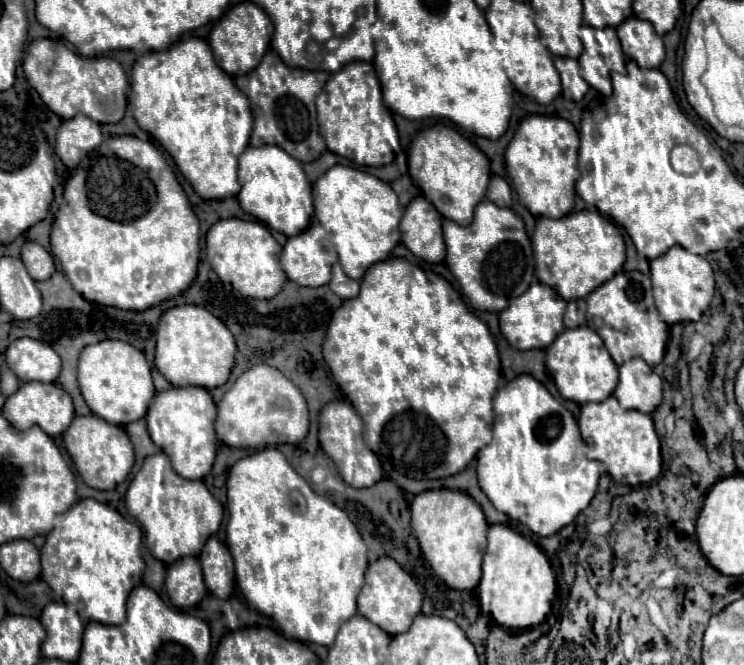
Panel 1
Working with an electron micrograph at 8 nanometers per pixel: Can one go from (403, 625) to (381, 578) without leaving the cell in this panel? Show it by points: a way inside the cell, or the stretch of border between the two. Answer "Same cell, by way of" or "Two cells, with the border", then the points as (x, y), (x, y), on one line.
Same cell, by way of (402, 625)

